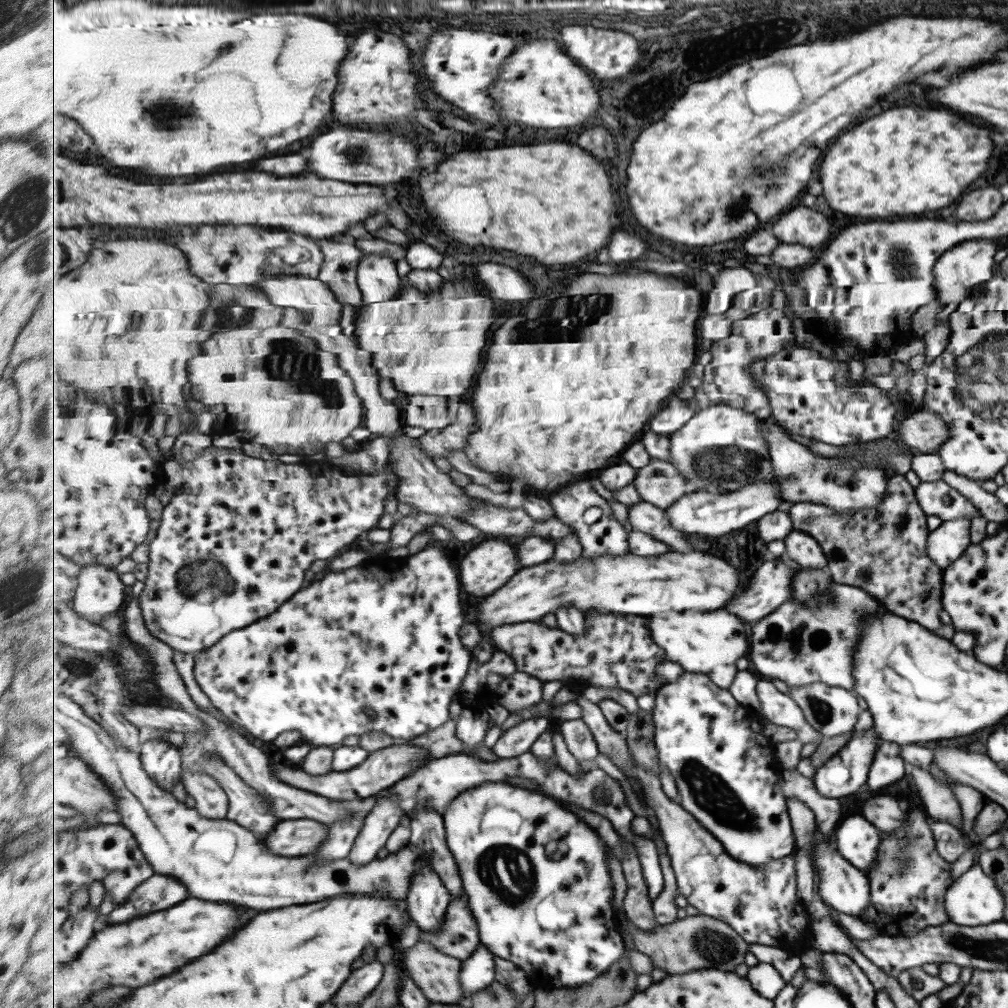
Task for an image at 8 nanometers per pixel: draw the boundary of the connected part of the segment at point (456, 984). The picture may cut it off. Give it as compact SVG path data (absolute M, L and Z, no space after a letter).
M421 942L411 948L404 958L405 973L419 985L420 990L433 1003L459 1005L464 998L462 985L463 961L443 952L433 943Z

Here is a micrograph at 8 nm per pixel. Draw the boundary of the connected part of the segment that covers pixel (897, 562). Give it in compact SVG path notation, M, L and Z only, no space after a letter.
M903 475L887 479L883 499L873 507L840 513L823 503L800 502L793 504L789 512L794 528L807 532L819 543L833 582L865 590L887 613L916 622L924 629L934 631L942 625L939 612L943 573L927 557L926 515Z

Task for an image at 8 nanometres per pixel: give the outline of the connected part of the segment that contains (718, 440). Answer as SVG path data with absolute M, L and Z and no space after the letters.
M727 404L701 409L681 430L669 437L671 462L679 467L683 477L687 477L691 490L715 492L720 488L723 492L733 492L746 484L771 477L774 471L763 419L745 409Z

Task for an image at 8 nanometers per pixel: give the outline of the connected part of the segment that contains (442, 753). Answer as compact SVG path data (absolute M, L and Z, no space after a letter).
M450 719L449 722L428 734L423 734L422 736L403 742L426 749L435 759L441 759L450 755L463 754L463 742L456 736L457 724L458 722Z

